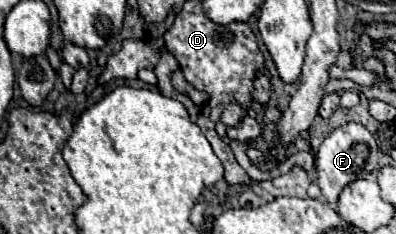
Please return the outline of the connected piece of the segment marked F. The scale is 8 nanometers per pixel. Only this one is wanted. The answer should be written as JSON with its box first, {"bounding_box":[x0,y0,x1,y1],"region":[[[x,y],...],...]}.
{"bounding_box":[316,124,378,208],"region":[[[346,124],[336,128],[326,140],[320,144],[320,150],[316,154],[316,176],[318,176],[318,186],[322,194],[326,196],[328,204],[336,208],[338,196],[344,190],[346,184],[358,180],[358,178],[372,178],[374,170],[378,166],[378,146],[374,136],[362,126],[362,124]]]}

